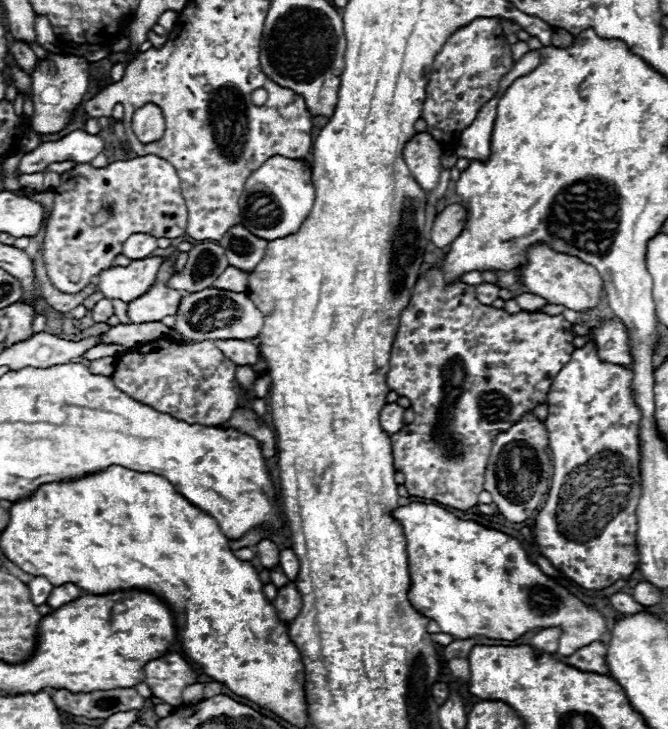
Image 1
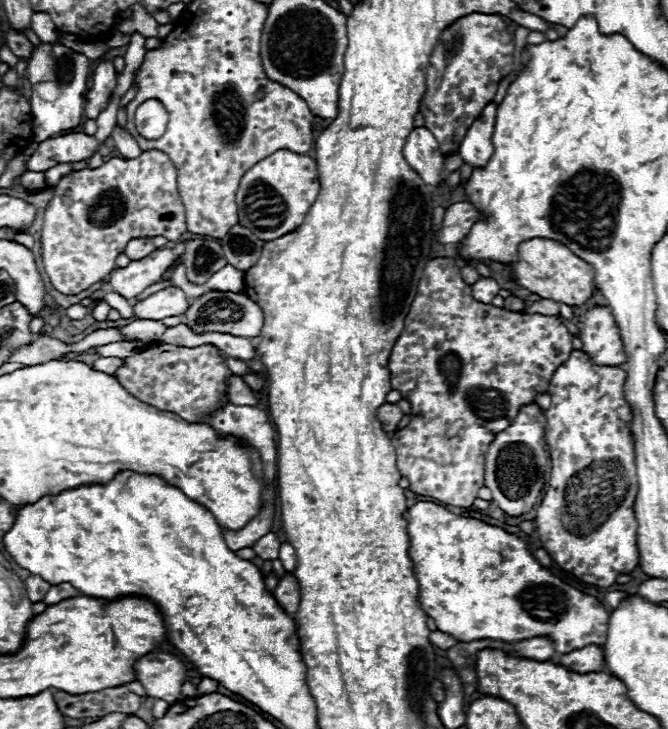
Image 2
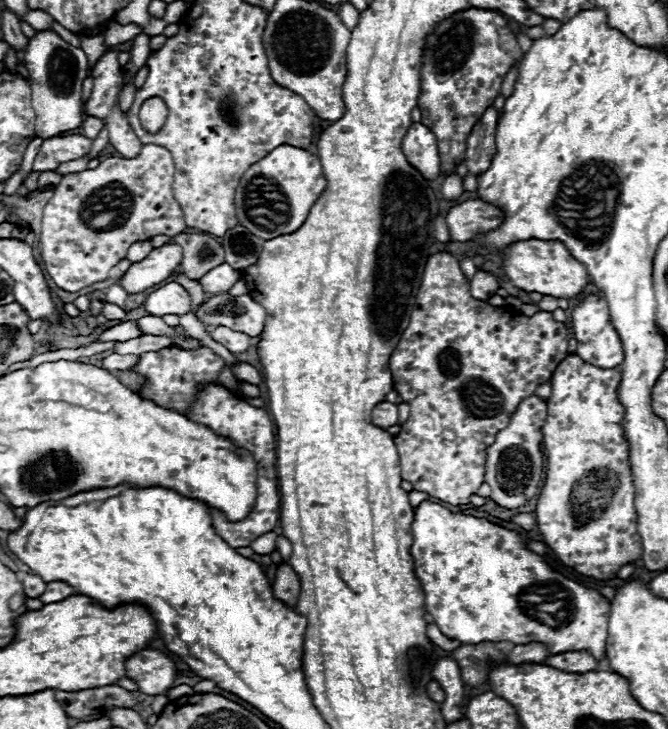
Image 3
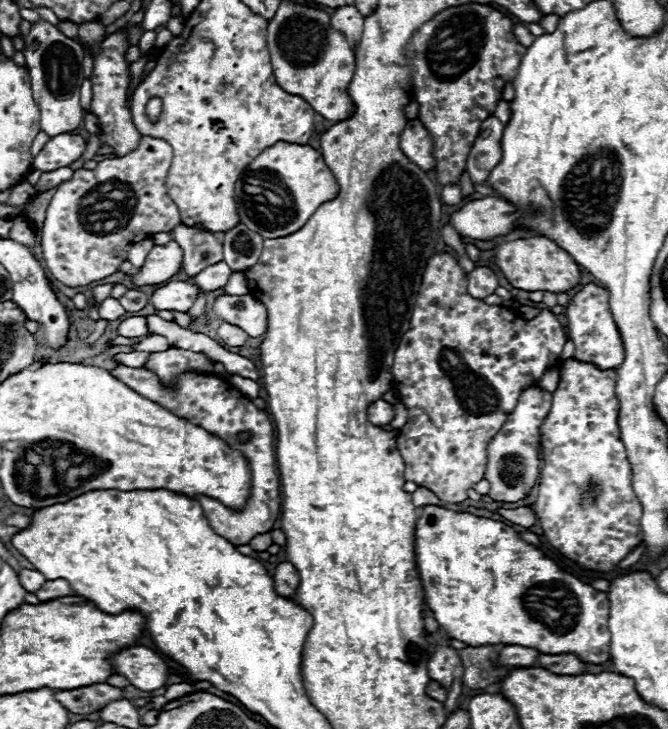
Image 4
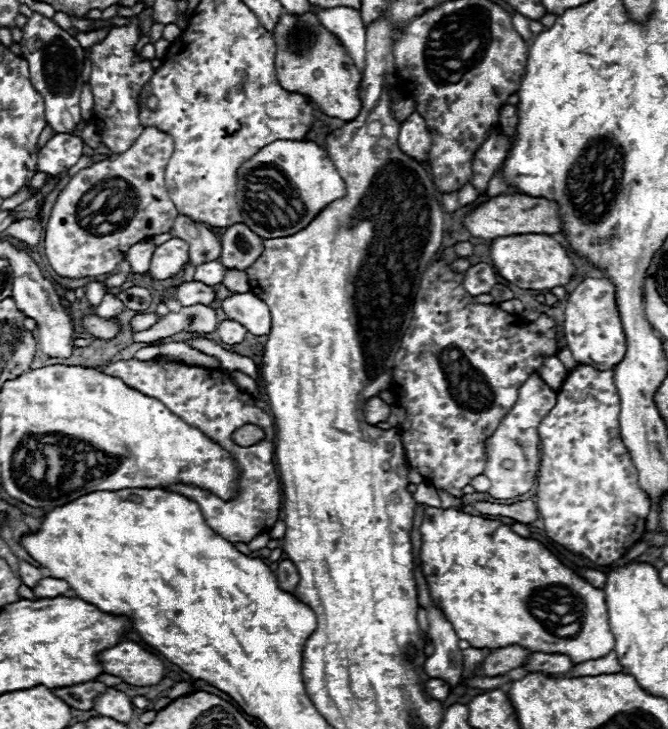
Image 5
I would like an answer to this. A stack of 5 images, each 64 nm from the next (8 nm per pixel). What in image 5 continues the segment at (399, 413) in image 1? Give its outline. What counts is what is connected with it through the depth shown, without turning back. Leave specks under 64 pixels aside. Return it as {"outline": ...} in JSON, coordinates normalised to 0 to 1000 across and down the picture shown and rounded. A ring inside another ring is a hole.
{"outline":[[[566,543],[554,546],[554,549],[545,554],[542,562],[545,562],[548,579],[554,579],[554,582],[578,579],[578,573],[581,573],[581,568],[584,568],[584,557],[581,557],[572,546],[566,546]]]}

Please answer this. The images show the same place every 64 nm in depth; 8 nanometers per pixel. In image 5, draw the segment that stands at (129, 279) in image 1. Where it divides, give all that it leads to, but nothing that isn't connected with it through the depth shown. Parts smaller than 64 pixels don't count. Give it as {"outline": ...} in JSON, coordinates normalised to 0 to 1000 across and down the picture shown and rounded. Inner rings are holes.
{"outline":[[[257,326],[257,329],[240,335],[231,343],[222,376],[228,381],[246,384],[246,381],[263,379],[275,368],[278,359],[281,359],[281,337],[278,337],[278,332],[272,332],[269,326]]]}

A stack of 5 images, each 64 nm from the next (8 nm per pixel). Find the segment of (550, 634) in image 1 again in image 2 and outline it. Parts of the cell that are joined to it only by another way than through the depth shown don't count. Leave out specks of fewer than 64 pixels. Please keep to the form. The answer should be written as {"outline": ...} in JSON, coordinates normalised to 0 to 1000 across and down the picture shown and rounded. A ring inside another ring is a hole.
{"outline":[[[793,875],[793,878],[772,881],[769,894],[775,900],[811,908],[811,905],[823,905],[829,900],[829,883],[820,875]]]}

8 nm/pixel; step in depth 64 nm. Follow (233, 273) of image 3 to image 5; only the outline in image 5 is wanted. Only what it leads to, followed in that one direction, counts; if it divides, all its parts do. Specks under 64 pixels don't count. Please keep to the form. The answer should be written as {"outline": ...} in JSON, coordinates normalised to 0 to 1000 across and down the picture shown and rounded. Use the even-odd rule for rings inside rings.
{"outline":[[[320,357],[320,359],[305,359],[302,365],[293,368],[290,384],[305,387],[305,390],[311,390],[311,392],[323,392],[323,390],[332,387],[335,373],[338,373],[338,368],[335,368],[335,362],[329,362],[326,357]]]}

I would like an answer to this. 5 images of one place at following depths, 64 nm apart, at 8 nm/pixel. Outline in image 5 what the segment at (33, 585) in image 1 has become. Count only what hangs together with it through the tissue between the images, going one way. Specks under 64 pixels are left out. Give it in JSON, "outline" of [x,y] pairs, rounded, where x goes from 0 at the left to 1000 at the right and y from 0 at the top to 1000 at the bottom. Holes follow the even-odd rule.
{"outline":[[[33,768],[33,771],[30,771],[30,776],[27,776],[27,787],[30,787],[33,801],[39,801],[42,807],[51,807],[51,804],[57,801],[57,796],[66,790],[60,779],[54,779],[54,776],[42,774],[39,768]]]}

